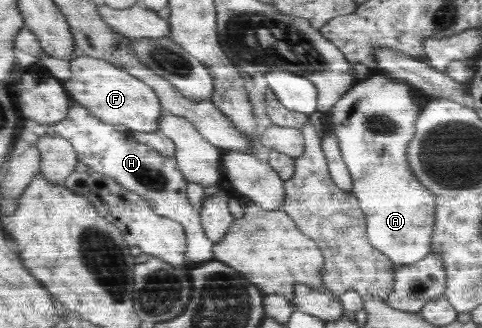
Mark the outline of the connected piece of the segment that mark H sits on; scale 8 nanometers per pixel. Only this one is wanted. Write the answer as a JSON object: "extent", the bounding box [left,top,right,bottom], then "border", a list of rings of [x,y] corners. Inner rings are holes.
{"extent":[47,104,214,269],"border":[[[75,104],[69,107],[66,117],[58,123],[48,124],[47,134],[63,137],[71,142],[79,153],[79,161],[85,163],[98,173],[111,177],[121,186],[126,187],[145,198],[157,214],[180,222],[185,229],[187,238],[186,254],[190,258],[188,267],[191,269],[213,259],[214,242],[203,228],[200,213],[191,204],[187,196],[189,182],[175,158],[166,158],[132,137],[132,133],[122,134],[108,122],[100,121],[87,106]]]}

